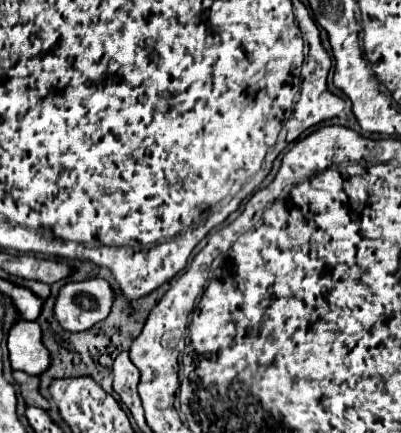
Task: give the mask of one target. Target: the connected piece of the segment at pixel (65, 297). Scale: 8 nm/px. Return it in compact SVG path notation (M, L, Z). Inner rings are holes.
M101 278L67 282L57 294L53 306L53 320L63 330L83 332L107 318L111 302L113 290Z

